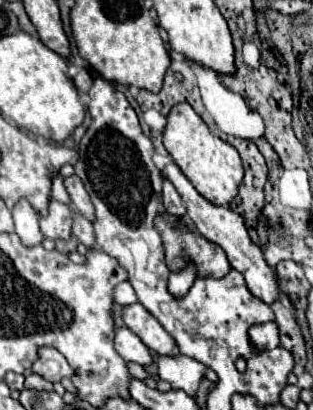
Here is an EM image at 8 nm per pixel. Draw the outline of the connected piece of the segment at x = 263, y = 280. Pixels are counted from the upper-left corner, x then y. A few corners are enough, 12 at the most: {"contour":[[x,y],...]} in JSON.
{"contour":[[175,163],[163,175],[193,225],[225,251],[249,291],[281,297],[277,275],[243,217],[209,203]]}

